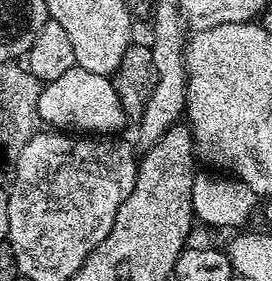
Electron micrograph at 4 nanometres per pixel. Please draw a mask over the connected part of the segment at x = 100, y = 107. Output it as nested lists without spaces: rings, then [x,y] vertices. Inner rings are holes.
[[[77,65],[68,69],[56,81],[45,84],[39,97],[38,113],[41,122],[50,129],[73,129],[94,137],[110,137],[128,123],[120,97],[116,97],[113,82],[100,73],[88,73]]]

